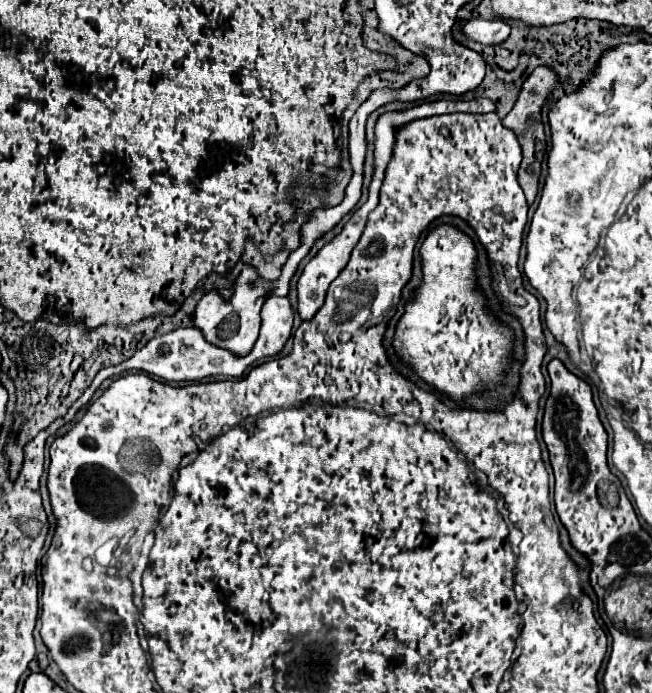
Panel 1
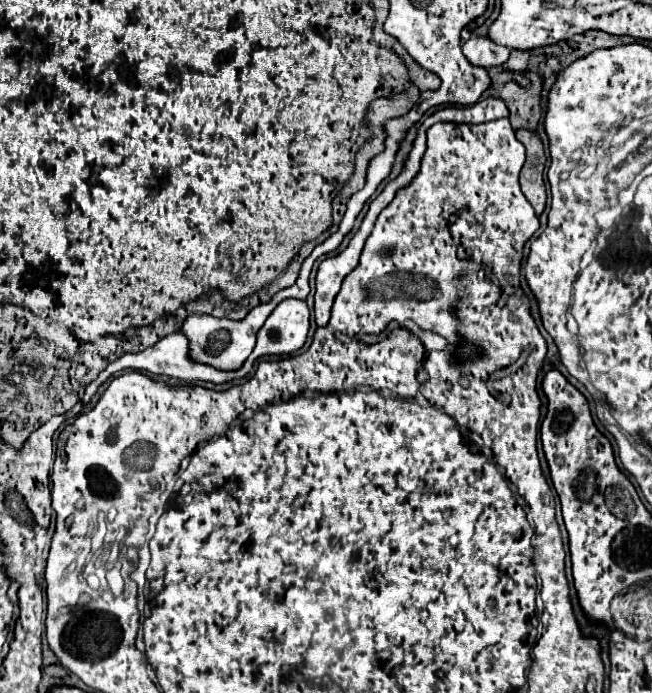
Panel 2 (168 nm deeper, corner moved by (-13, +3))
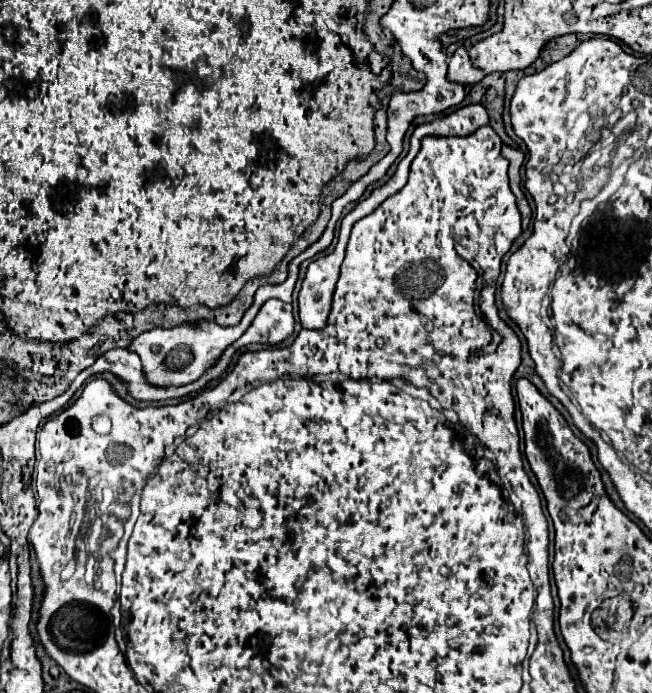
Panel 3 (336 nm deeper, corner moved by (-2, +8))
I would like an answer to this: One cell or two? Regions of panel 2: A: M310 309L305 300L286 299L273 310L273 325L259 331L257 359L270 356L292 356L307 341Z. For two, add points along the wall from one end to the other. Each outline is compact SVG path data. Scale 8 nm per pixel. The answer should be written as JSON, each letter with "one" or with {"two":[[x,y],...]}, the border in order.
{"A":"one"}

